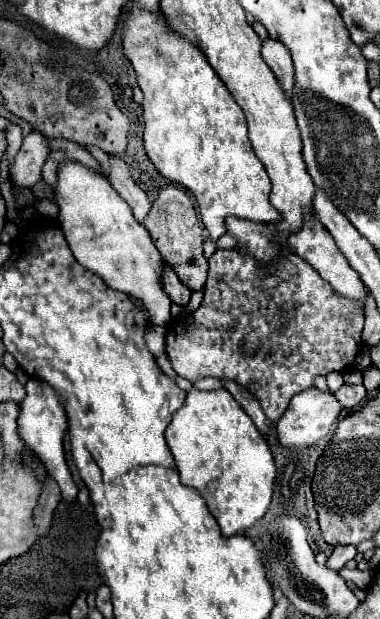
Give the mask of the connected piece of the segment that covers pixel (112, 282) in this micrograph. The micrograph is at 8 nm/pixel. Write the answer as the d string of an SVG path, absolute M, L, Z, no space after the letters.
M65 162L59 166L55 198L59 206L59 224L75 260L99 274L113 290L139 300L149 312L149 320L157 326L165 326L171 318L171 298L167 298L161 282L165 262L145 226L135 220L127 202L113 190L109 180L79 162Z

